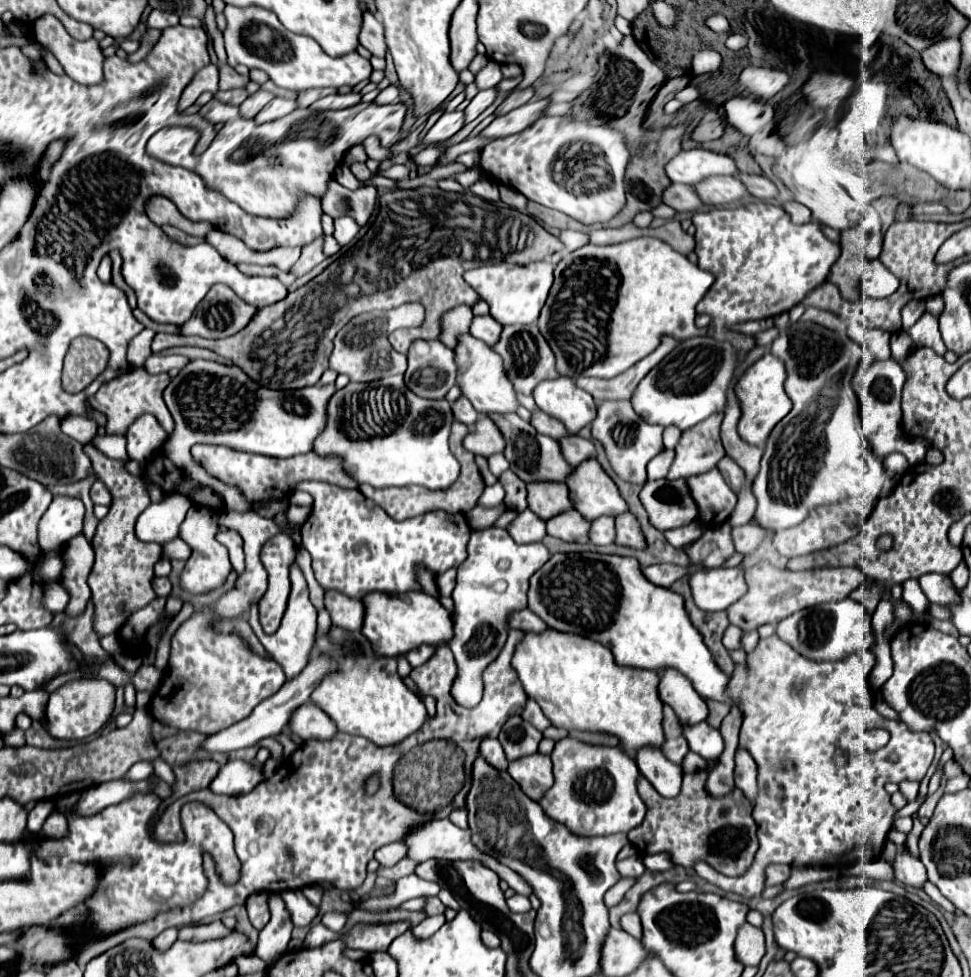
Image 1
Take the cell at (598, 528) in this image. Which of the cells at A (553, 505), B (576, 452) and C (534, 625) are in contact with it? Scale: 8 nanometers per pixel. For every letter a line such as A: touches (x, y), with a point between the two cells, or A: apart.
A: apart
B: apart
C: apart

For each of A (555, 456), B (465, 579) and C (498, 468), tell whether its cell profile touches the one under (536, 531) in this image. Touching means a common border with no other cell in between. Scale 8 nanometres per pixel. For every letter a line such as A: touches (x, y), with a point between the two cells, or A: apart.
A: apart
B: touches (520, 543)
C: apart

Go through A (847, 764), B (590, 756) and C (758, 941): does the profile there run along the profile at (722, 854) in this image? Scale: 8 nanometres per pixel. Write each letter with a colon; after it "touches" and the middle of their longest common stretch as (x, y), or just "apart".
A: touches (753, 858)
B: touches (644, 804)
C: apart

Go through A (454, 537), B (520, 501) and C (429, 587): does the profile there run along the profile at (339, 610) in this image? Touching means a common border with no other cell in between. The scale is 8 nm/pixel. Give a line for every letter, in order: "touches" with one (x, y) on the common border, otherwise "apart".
A: touches (344, 594)
B: apart
C: apart

